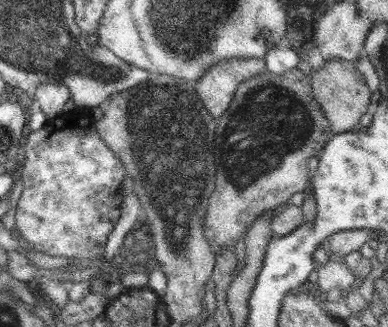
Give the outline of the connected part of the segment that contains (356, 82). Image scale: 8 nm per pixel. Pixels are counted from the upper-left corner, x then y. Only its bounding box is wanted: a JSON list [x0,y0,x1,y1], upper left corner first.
[311,58,372,133]

